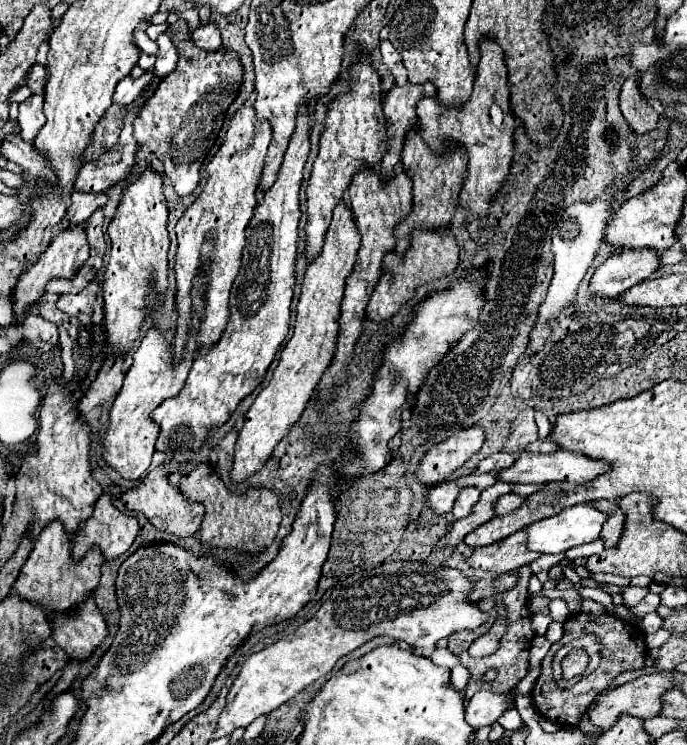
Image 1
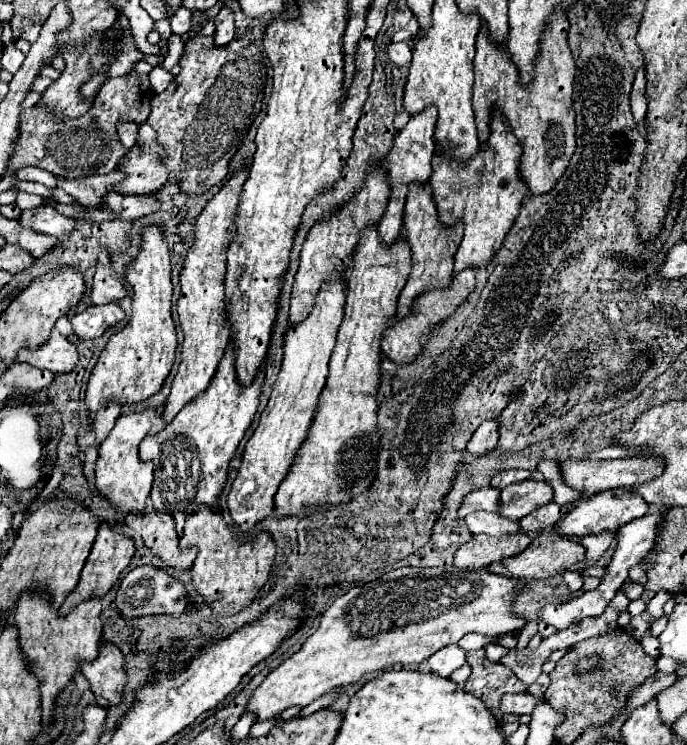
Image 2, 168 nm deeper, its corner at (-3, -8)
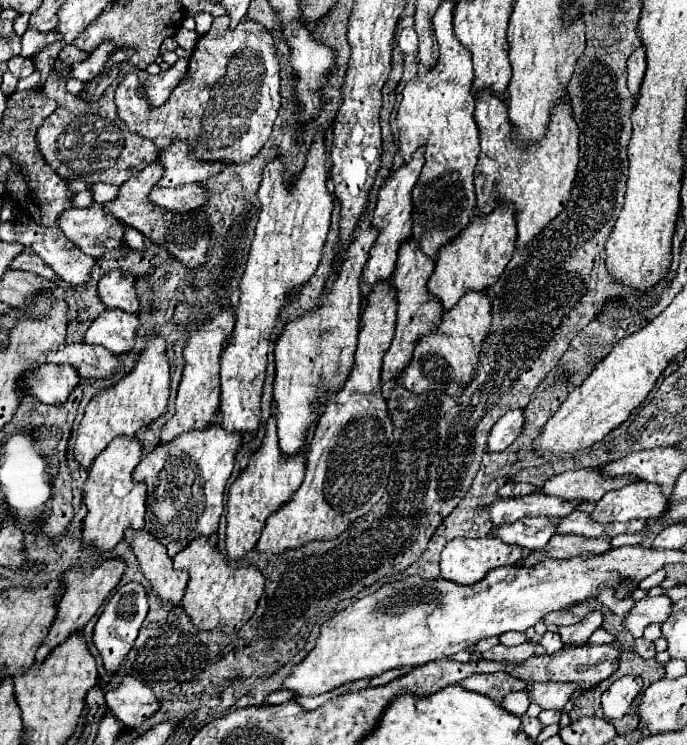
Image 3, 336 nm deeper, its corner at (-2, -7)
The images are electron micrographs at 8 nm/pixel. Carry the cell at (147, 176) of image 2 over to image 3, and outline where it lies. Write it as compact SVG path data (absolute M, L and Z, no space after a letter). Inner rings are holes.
M174 142L170 150L162 150L158 156L158 162L164 166L164 178L158 182L158 186L164 186L164 188L204 182L226 168L226 164L218 160L210 162L210 160L196 158L186 142Z

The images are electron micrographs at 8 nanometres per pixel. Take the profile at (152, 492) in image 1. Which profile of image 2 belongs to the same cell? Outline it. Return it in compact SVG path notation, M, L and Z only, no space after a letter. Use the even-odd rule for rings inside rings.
M153 513L153 515L127 515L125 523L139 531L145 545L157 553L165 565L185 569L191 567L197 555L197 547L179 547L179 537L175 531L175 519L169 513Z

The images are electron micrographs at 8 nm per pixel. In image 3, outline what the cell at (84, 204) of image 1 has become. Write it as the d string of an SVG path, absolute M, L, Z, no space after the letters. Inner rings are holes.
M186 184L178 188L154 188L150 200L158 206L164 206L174 212L194 210L206 204L208 188L202 184Z

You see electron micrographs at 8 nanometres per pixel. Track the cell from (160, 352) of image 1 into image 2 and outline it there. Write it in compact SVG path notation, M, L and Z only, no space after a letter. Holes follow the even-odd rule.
M155 409L129 411L117 419L107 439L99 445L99 459L95 467L97 489L123 513L141 513L145 507L145 499L153 485L153 463L143 463L139 459L139 443L147 433L161 431L165 425L167 421Z

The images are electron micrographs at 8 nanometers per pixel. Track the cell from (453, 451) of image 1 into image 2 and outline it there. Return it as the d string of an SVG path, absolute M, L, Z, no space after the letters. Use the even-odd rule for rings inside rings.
M487 421L487 423L481 423L479 429L473 433L473 437L469 439L467 443L467 451L471 455L487 455L491 449L489 449L489 439L493 433L497 433L497 427L499 423L497 421Z

